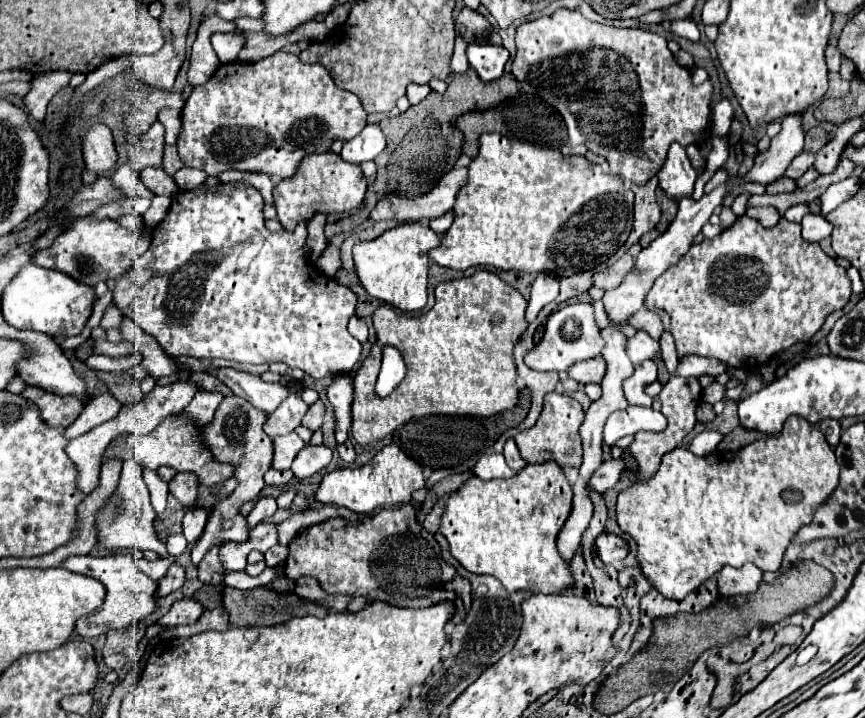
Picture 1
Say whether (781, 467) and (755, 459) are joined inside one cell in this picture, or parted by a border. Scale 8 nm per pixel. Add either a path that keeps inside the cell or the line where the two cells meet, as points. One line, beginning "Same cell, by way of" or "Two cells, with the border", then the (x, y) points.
Same cell, by way of (772, 452)

